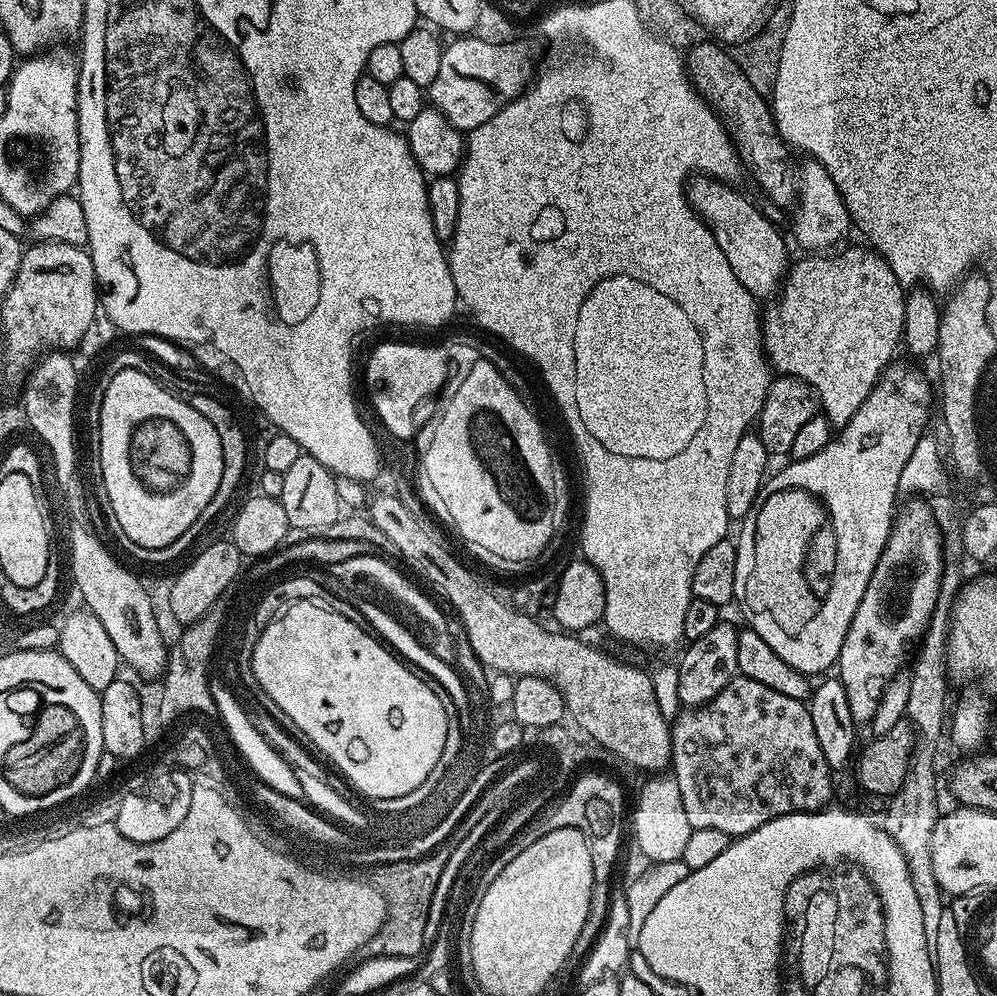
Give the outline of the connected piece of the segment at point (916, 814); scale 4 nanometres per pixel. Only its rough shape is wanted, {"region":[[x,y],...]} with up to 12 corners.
{"region":[[949,563],[908,676],[915,756],[887,801],[929,934],[946,911],[930,854],[936,735],[949,707],[948,630],[960,594]]}

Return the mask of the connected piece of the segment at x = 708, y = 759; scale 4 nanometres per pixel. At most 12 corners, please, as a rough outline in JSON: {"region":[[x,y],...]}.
{"region":[[737,674],[671,730],[692,829],[829,807],[805,701]]}

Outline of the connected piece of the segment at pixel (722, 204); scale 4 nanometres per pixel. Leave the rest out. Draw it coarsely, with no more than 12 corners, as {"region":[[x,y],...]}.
{"region":[[697,175],[688,205],[757,301],[790,267],[777,225],[732,188]]}

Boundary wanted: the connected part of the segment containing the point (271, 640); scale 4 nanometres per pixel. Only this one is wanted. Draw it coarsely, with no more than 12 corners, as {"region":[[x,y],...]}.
{"region":[[355,619],[250,648],[273,705],[364,792],[420,784],[446,713]]}

